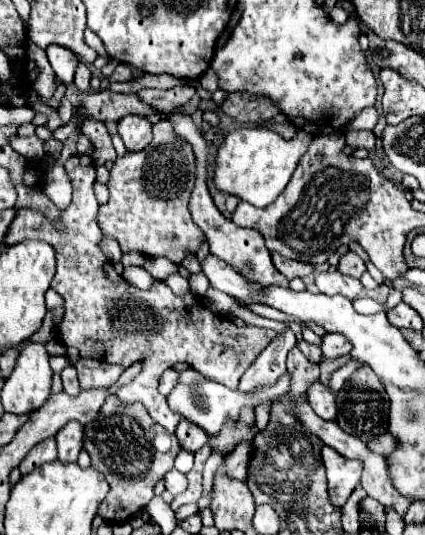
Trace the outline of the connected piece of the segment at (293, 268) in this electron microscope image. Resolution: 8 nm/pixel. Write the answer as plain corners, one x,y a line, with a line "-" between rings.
276,252
272,254
272,260
274,260
274,266
288,278
304,278
308,274
312,274
314,266
308,264
308,262
294,262
294,260
288,260
288,258
282,258
282,256
276,256

